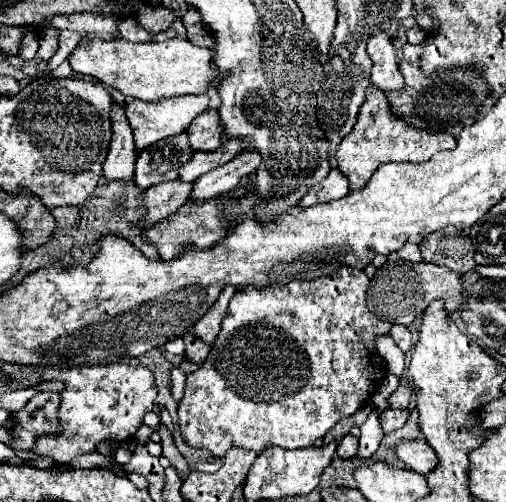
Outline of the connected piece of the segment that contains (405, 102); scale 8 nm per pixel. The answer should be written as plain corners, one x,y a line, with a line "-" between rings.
406,42
402,46
400,72
404,76
404,88
384,92
390,110
406,124
412,124
412,128
426,132
448,132
458,124
472,122
478,116
480,108
486,104
486,98
490,96
490,86
486,84
486,80
482,80
478,72
470,72
470,68
454,72
438,72
438,76
426,76
420,70
420,56
422,56
422,44
414,46

